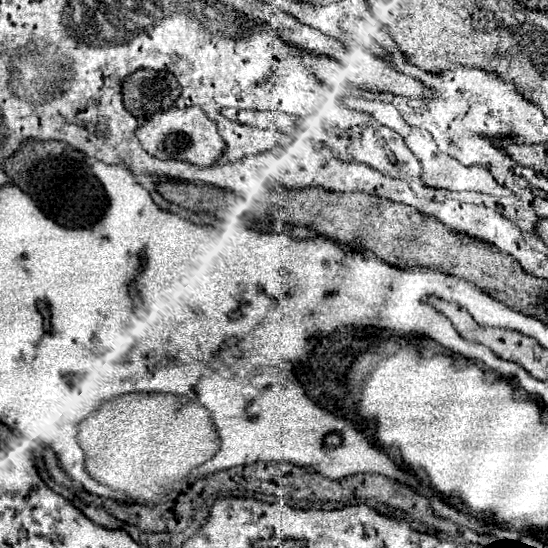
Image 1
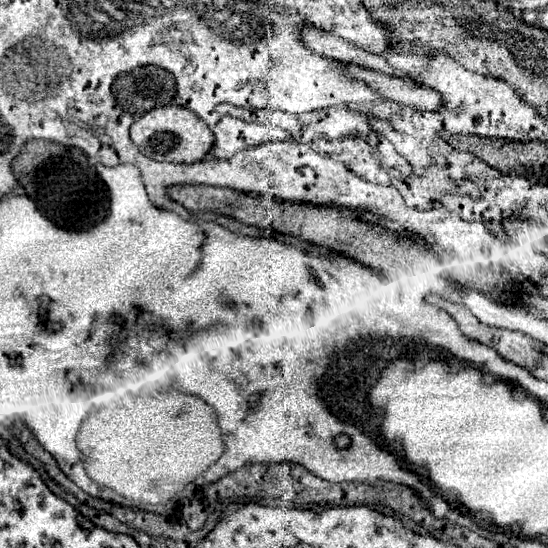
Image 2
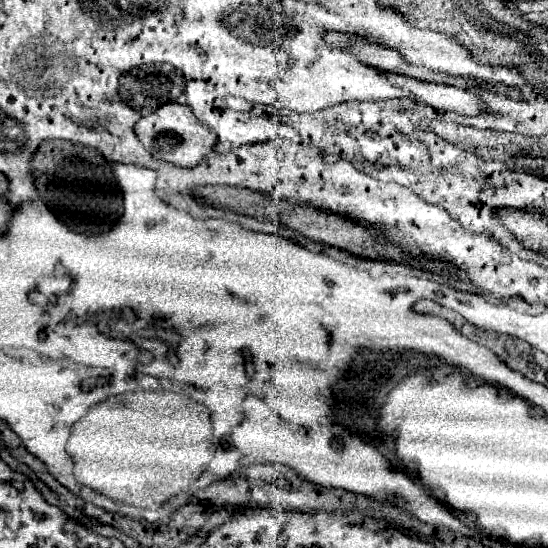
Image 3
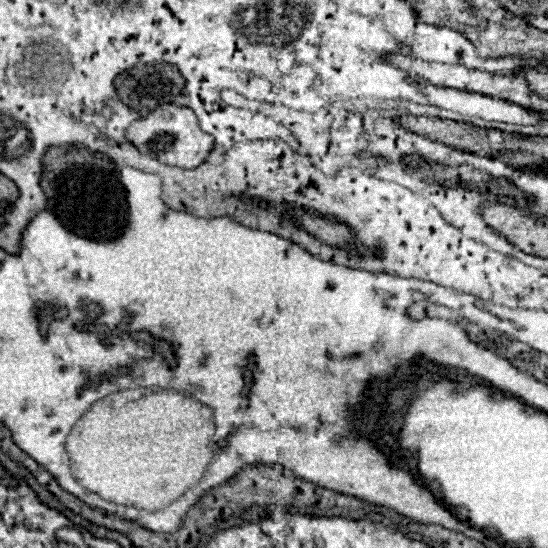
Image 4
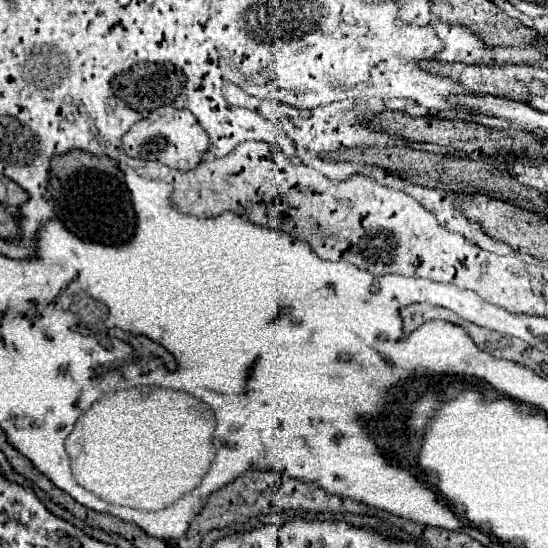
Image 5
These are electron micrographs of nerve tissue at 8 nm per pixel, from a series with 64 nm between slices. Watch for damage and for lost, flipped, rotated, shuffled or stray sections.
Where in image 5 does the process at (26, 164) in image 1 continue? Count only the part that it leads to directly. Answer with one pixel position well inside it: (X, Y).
(91, 201)

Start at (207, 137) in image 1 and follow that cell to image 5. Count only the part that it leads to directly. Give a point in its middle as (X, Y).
(172, 136)

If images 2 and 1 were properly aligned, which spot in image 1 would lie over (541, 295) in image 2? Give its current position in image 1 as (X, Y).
(537, 293)

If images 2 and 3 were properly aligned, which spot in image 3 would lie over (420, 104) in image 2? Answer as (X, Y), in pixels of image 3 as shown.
(428, 101)

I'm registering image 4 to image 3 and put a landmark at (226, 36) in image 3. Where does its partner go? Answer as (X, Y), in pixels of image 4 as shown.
(226, 36)

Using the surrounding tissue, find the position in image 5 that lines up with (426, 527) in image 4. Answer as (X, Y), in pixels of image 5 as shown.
(426, 527)

